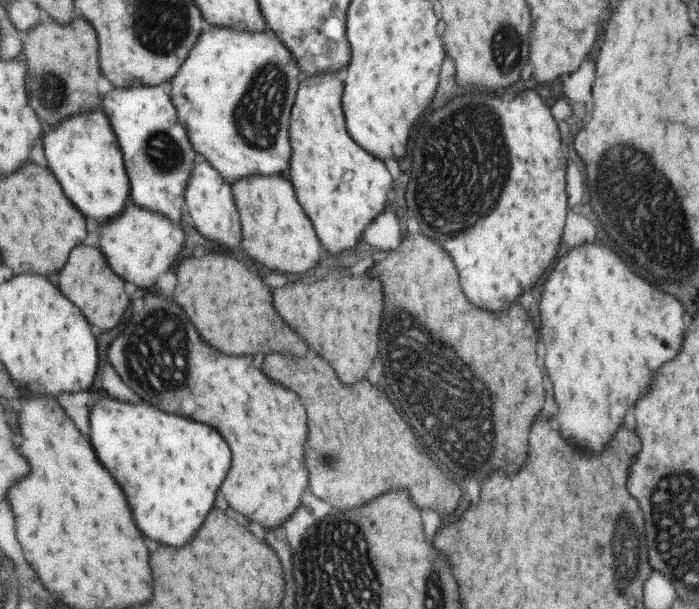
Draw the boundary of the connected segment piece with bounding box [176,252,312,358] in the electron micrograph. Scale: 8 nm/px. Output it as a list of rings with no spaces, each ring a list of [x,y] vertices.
[[[220,252],[202,260],[186,260],[180,266],[178,276],[180,288],[176,292],[176,302],[188,310],[202,336],[212,334],[212,348],[218,352],[224,352],[226,356],[254,356],[272,352],[292,354],[297,358],[311,355],[310,346],[300,340],[297,332],[292,332],[275,311],[268,288],[264,288],[260,278],[252,276],[236,258]]]

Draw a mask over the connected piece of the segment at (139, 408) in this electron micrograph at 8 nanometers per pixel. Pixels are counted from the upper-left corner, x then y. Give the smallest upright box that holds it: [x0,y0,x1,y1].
[92,398,230,548]

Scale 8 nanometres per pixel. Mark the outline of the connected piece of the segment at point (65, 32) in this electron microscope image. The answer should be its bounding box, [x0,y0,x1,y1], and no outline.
[25,16,106,128]

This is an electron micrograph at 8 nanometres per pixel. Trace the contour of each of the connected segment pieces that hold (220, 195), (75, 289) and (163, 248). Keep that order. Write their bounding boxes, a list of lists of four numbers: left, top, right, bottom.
[[187,157,240,250],[60,246,130,332],[104,206,186,288]]

